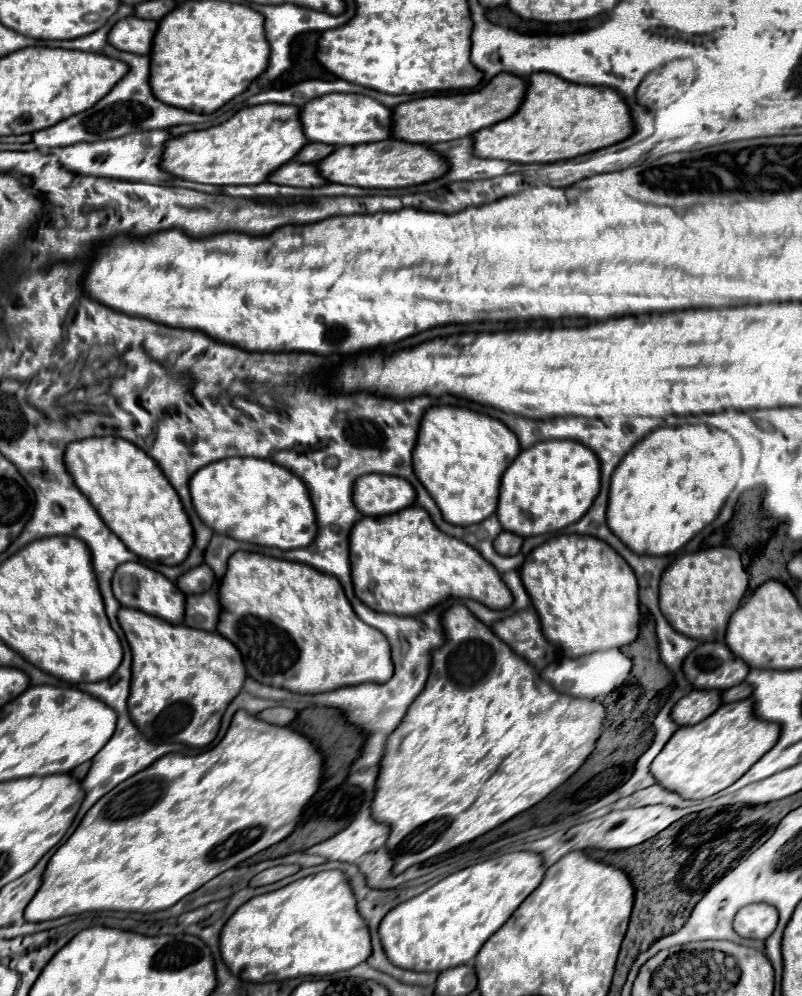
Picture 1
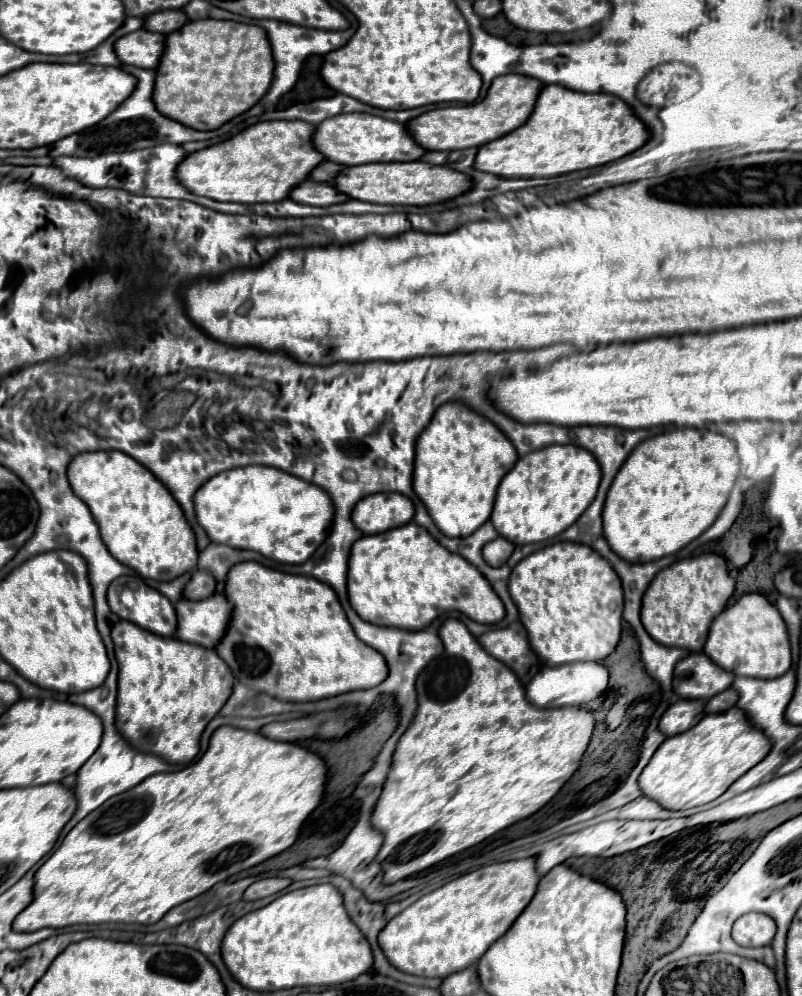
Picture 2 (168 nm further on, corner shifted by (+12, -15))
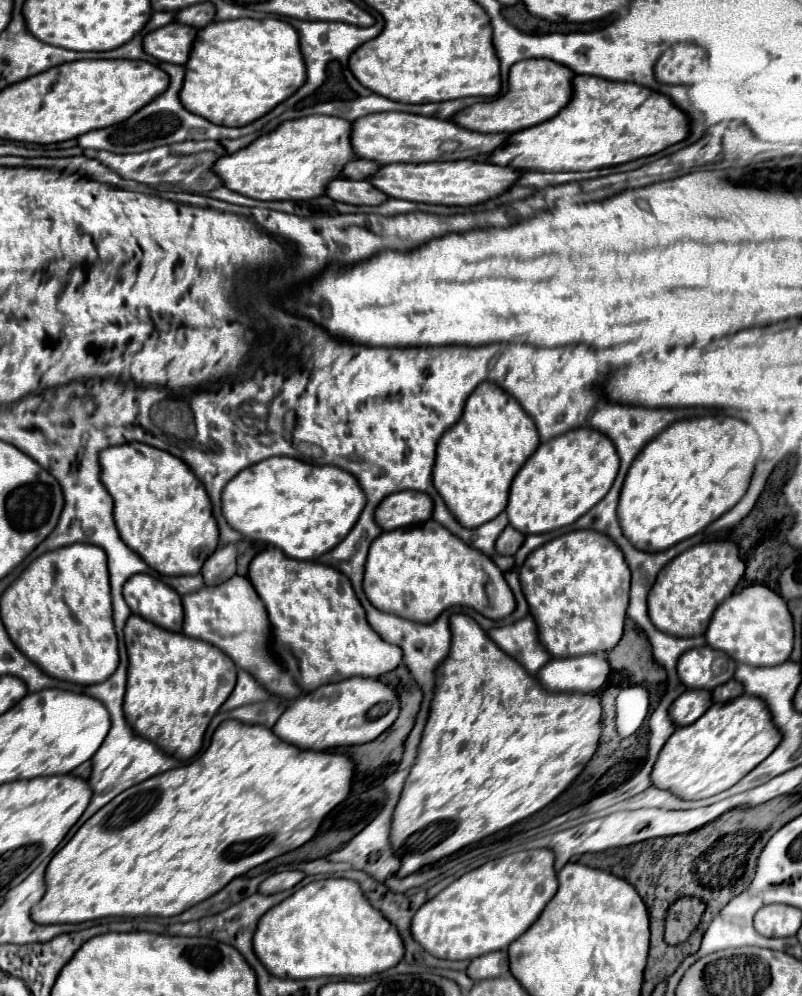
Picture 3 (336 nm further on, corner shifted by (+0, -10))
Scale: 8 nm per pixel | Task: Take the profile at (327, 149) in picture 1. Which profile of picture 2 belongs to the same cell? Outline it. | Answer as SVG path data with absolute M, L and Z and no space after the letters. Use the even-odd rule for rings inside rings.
M324 160L324 162L320 162L320 164L310 172L310 178L312 178L312 180L318 180L318 182L332 182L342 168L344 168L344 166L340 166L340 164L334 164L334 162Z

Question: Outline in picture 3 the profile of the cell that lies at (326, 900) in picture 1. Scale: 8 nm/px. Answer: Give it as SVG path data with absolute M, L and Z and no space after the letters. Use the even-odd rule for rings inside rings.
M352 879L312 881L260 919L254 935L256 955L272 975L308 977L370 977L396 967L404 957L398 929L370 905Z

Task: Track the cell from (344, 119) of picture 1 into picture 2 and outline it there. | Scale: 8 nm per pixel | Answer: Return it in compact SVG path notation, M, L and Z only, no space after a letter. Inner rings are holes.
M360 112L338 114L320 122L312 134L312 144L326 160L342 166L356 166L366 162L408 162L418 160L424 154L424 150L420 150L402 124Z

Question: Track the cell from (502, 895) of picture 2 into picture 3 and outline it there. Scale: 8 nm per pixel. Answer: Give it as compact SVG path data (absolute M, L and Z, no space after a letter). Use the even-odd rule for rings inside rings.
M550 849L518 851L484 863L482 867L456 879L434 899L426 901L412 919L412 935L434 957L452 961L474 959L490 951L506 949L512 941L516 941L522 933L526 933L530 925L540 917L548 901L556 895L556 891L558 891L558 879L554 871L554 853Z

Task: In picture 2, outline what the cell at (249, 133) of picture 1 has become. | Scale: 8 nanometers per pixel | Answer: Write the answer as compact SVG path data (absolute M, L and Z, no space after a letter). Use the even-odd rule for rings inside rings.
M288 120L252 124L220 144L188 154L176 166L176 180L192 194L218 202L278 202L324 160L312 148L312 128L312 124Z

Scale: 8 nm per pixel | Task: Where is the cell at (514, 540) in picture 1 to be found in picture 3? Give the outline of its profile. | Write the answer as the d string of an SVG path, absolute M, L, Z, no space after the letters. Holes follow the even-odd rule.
M508 525L508 527L500 533L500 537L498 537L498 541L496 541L496 551L498 551L500 555L514 555L514 553L522 547L524 539L526 539L524 533L520 533L520 531L516 531L512 525Z

